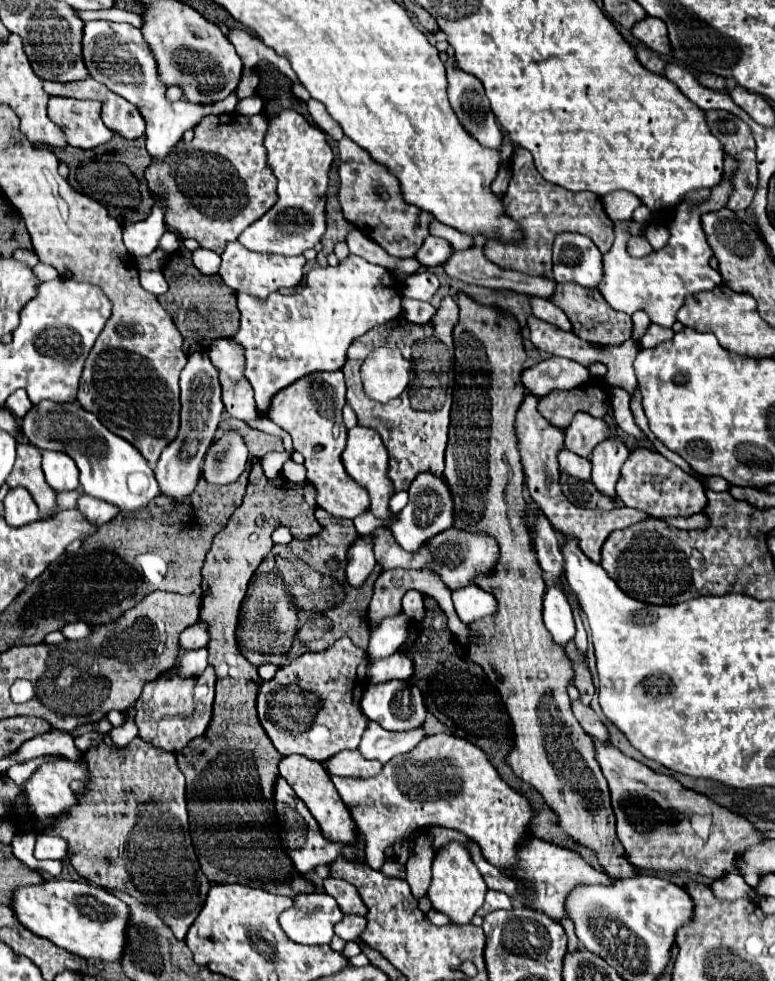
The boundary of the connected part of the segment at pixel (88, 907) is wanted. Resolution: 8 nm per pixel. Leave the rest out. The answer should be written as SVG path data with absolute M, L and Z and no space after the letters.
M47 881L43 885L19 887L13 895L15 917L35 935L53 941L57 947L83 959L99 959L119 963L125 953L125 937L129 929L129 907L87 881Z

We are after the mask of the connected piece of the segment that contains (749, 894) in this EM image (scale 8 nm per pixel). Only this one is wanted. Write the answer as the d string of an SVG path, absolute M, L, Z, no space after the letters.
M725 875L719 881L711 883L711 893L717 899L725 899L725 901L737 901L737 899L745 899L745 901L759 901L759 893L749 887L745 883L745 879L741 875Z

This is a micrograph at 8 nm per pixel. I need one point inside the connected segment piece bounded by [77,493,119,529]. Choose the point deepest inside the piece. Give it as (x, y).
(97, 512)

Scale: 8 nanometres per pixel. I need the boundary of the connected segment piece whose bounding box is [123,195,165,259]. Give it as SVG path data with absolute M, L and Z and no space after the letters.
M153 195L153 197L155 197L155 205L153 205L149 217L145 221L137 223L135 227L123 229L123 243L135 259L151 255L157 249L161 235L165 233L165 223L163 223L165 209L157 209L157 207L163 207L163 203L161 203L163 197L157 197L157 195Z

